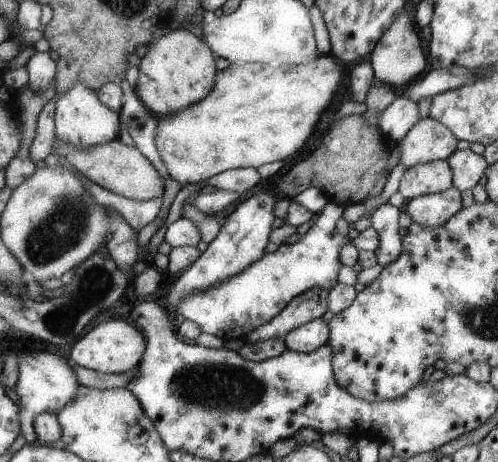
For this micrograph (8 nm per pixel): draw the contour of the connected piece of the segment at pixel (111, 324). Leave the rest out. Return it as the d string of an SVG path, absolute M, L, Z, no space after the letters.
M109 319L97 327L93 327L89 333L71 345L69 359L85 369L95 370L104 374L127 373L129 369L137 367L144 357L147 340L141 331L134 327L133 323L125 319Z

